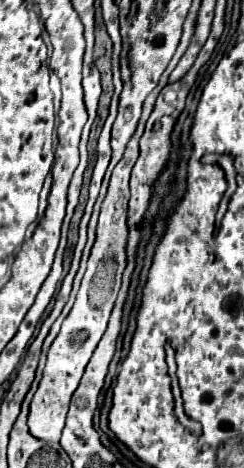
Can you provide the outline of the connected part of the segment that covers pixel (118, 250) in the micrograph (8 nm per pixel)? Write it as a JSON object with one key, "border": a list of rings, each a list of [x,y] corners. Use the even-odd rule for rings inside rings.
{"border":[[[121,158],[119,164],[113,170],[111,182],[107,196],[101,204],[101,214],[99,214],[99,224],[97,224],[97,240],[91,248],[91,256],[87,262],[87,272],[83,276],[77,300],[65,318],[59,336],[51,344],[51,350],[47,354],[47,364],[43,370],[43,378],[39,382],[39,388],[33,396],[31,402],[31,412],[29,412],[29,430],[35,438],[49,440],[49,442],[59,442],[61,430],[65,426],[65,416],[69,410],[69,402],[73,392],[79,386],[79,380],[83,376],[83,370],[97,348],[105,328],[109,314],[113,310],[117,292],[121,288],[121,274],[127,266],[127,208],[129,208],[129,158]]]}

